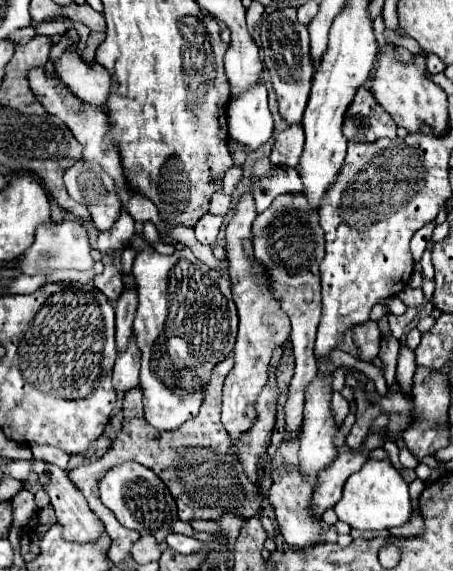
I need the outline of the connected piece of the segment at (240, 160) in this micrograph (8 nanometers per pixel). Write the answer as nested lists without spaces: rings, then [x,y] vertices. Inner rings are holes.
[[[229,140],[229,152],[231,152],[231,158],[233,158],[235,166],[243,168],[243,164],[245,164],[245,160],[247,160],[247,152],[245,152],[245,148],[243,148],[239,142]]]

